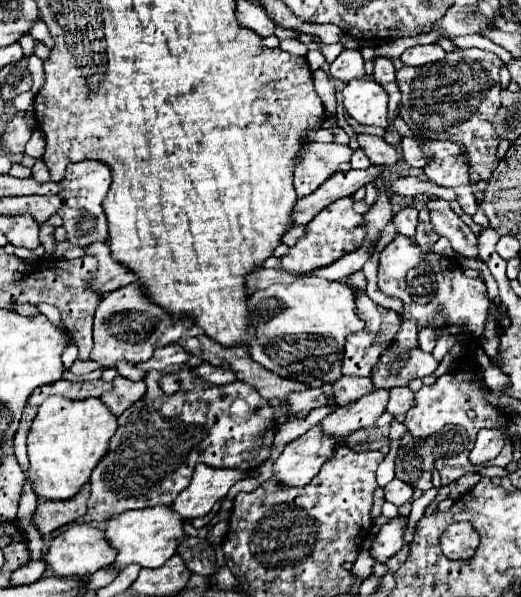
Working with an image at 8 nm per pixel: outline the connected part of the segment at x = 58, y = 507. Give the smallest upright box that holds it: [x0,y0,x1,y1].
[34,485,90,535]

